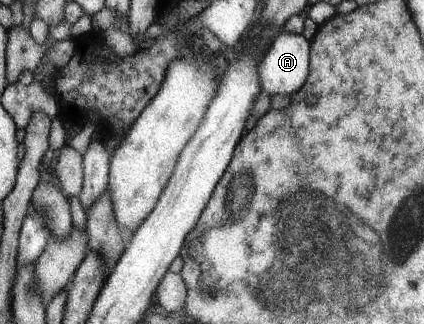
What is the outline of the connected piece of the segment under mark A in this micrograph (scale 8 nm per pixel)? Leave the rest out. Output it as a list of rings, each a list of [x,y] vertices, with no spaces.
[[[281,30],[259,65],[259,87],[265,94],[291,96],[303,83],[309,69],[310,42],[303,35]]]

